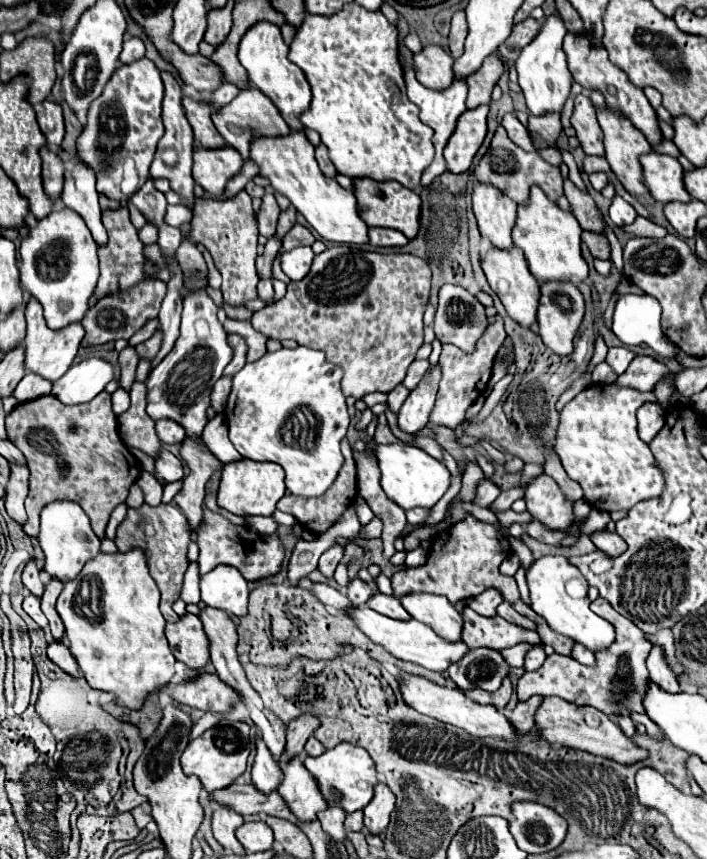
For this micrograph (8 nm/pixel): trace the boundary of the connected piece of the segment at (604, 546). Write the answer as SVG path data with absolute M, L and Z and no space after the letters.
M609 530L593 532L591 540L597 546L597 550L605 552L609 558L617 558L617 556L621 556L627 550L627 542L619 534L609 532Z

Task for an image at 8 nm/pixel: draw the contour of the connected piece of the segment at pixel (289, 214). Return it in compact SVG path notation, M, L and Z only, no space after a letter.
M289 206L285 212L281 212L281 216L279 216L279 226L277 226L277 232L275 232L275 236L277 236L279 240L283 240L285 234L289 232L289 228L295 224L295 214L297 214L297 210L295 210L293 206Z

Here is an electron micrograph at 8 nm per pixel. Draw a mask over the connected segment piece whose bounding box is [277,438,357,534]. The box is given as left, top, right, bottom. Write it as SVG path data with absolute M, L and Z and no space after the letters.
M343 438L341 442L341 450L343 450L343 456L345 456L345 462L339 470L339 476L337 476L337 482L333 482L333 486L329 488L329 492L325 492L321 498L301 498L301 496L293 496L293 494L285 494L279 502L277 502L277 508L281 512L287 512L287 514L293 514L295 520L311 534L323 534L327 532L335 522L339 522L345 514L345 510L353 504L355 496L357 496L357 482L355 482L355 460L351 456L351 446L347 442L347 438Z

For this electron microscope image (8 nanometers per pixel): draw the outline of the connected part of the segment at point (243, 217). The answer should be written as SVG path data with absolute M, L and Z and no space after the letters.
M243 190L233 198L227 200L213 200L213 198L197 198L195 200L197 218L193 218L191 232L197 242L205 244L209 254L213 256L215 266L223 276L223 298L229 306L245 306L247 302L257 298L257 284L259 276L255 270L255 256L257 256L257 224L253 220L251 196Z

